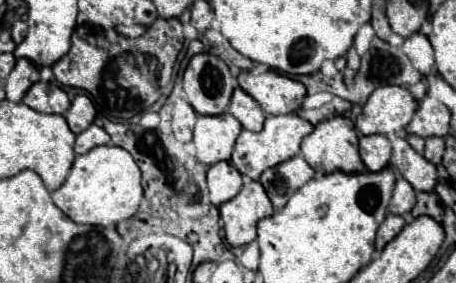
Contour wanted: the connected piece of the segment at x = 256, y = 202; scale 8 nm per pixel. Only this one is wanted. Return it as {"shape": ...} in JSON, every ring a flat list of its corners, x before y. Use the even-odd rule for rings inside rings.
{"shape":[[246,180,242,190,218,208,224,222,224,236,232,246,244,246,256,240,256,222,274,214,272,202,256,180]]}

